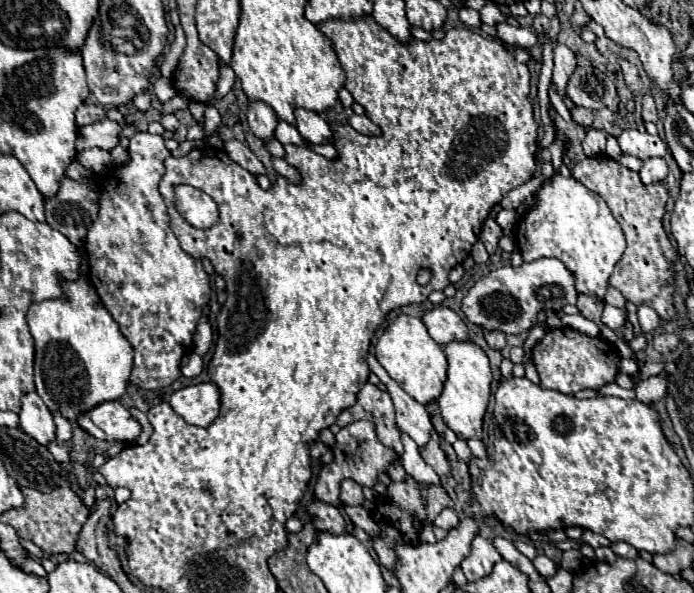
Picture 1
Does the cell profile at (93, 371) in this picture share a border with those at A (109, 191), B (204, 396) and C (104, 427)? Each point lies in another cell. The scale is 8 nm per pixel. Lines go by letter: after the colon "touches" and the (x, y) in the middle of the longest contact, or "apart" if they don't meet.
A: touches (115, 323)
B: apart
C: touches (95, 406)

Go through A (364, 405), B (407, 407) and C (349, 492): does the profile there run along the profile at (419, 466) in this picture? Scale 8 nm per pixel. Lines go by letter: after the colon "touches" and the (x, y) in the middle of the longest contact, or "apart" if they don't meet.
A: touches (402, 444)
B: touches (411, 439)
C: apart

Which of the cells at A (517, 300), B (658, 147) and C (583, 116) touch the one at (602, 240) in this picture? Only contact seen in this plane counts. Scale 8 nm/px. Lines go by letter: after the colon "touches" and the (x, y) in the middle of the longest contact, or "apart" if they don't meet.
A: touches (563, 265)
B: apart
C: apart

